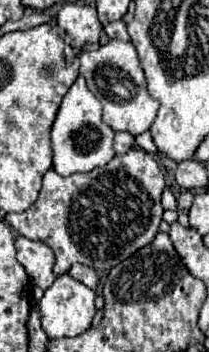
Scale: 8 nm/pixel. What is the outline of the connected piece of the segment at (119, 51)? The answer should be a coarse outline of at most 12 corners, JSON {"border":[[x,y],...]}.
{"border":[[133,43],[83,51],[79,75],[113,131],[141,135],[159,101]]}

